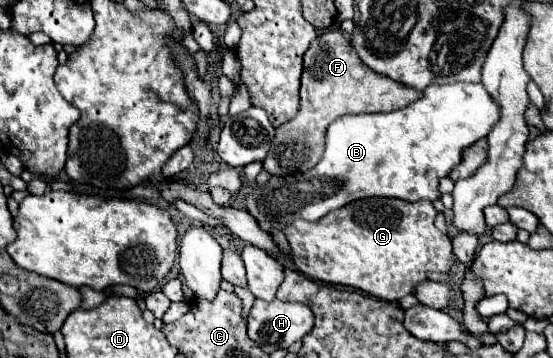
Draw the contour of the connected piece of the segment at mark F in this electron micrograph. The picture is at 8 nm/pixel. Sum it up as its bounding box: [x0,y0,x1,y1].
[264,29,422,175]

